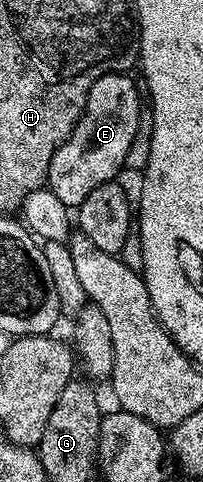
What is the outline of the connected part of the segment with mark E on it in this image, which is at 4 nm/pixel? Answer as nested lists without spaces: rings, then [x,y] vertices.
[[[110,72],[91,84],[81,119],[65,144],[51,156],[47,189],[55,192],[65,206],[80,208],[99,184],[114,181],[117,173],[125,168],[127,148],[131,148],[131,140],[135,140],[135,128],[139,128],[139,112],[143,108],[142,91],[139,86],[137,91],[129,77],[125,72]]]

